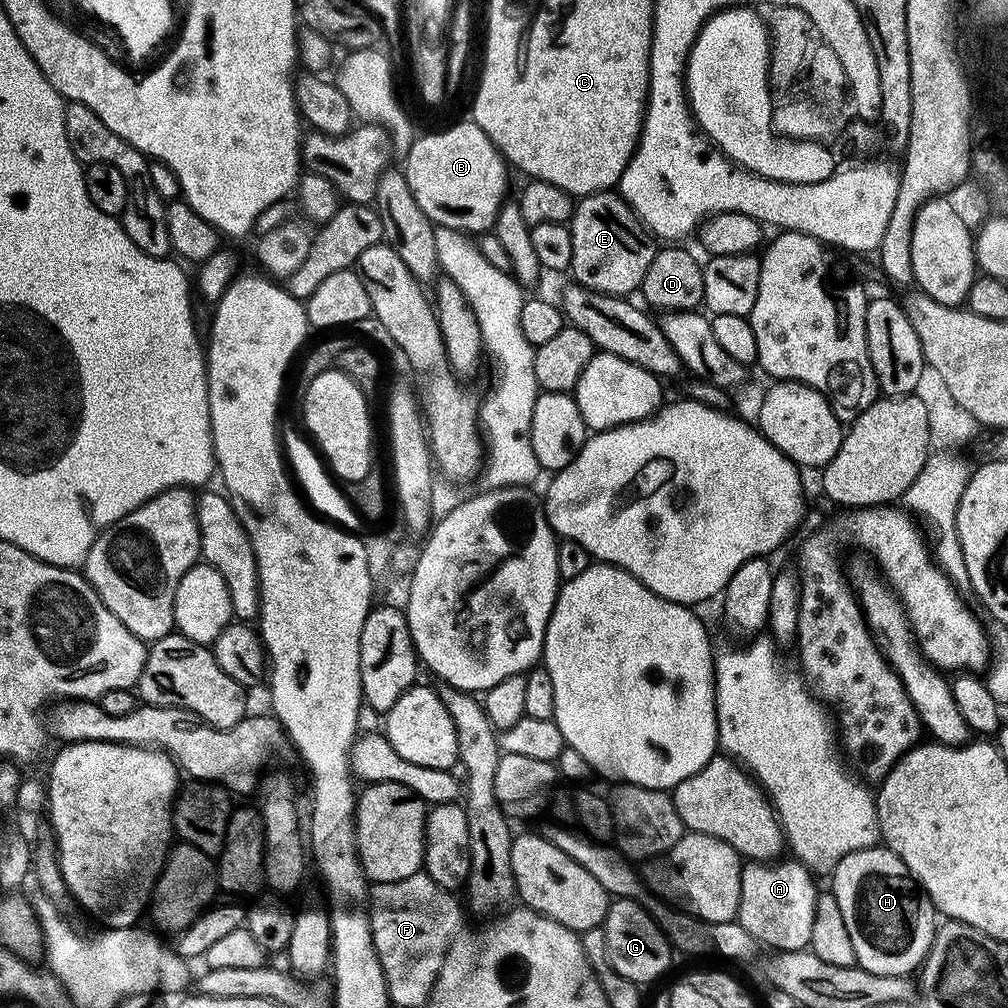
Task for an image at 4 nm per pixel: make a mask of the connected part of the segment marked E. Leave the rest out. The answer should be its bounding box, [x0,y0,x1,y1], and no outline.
[568,191,658,298]

